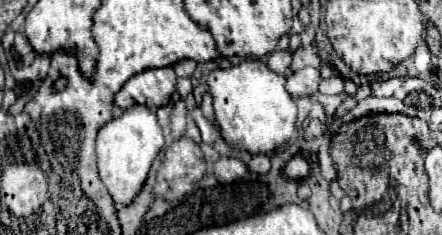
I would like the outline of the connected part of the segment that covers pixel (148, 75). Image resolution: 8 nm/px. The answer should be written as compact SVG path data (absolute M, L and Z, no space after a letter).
M173 67L163 69L147 69L141 75L133 75L121 91L115 95L115 103L121 109L127 109L131 105L147 105L147 107L163 107L171 101L171 95L175 91L177 75Z

